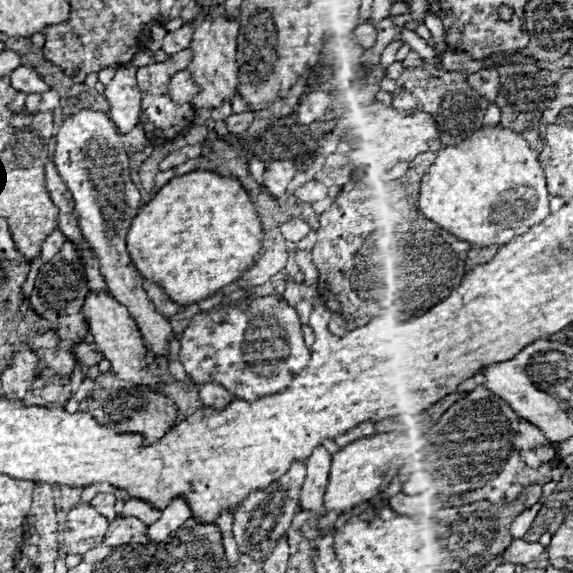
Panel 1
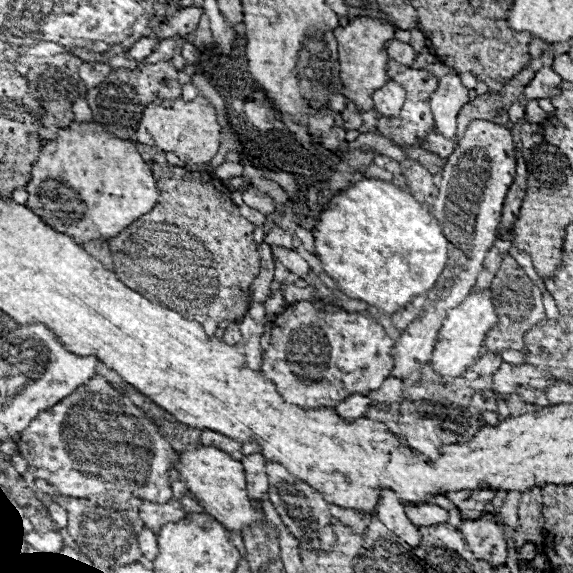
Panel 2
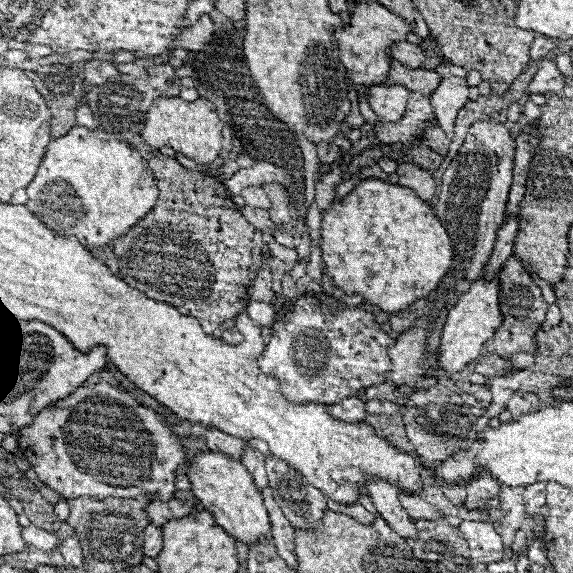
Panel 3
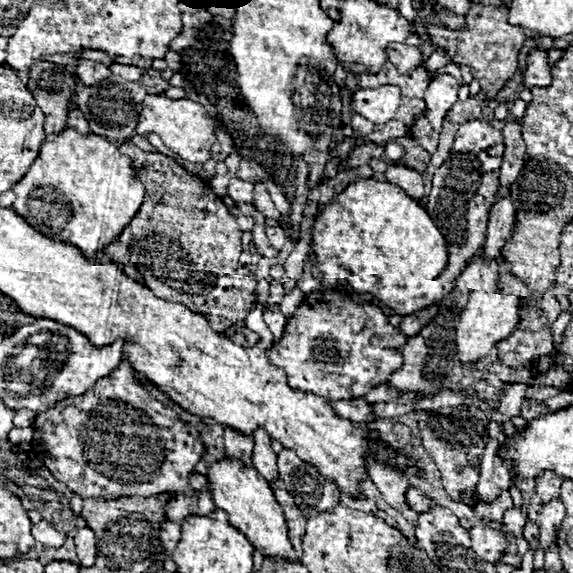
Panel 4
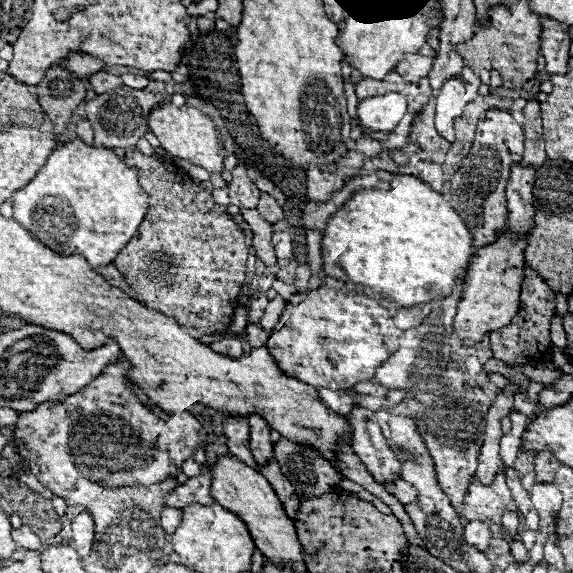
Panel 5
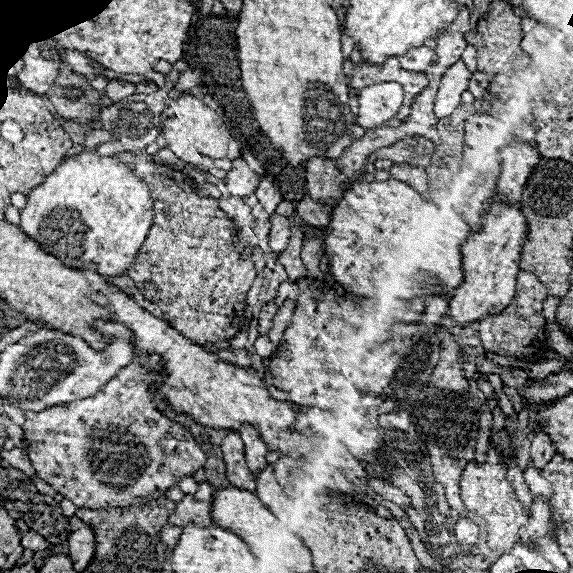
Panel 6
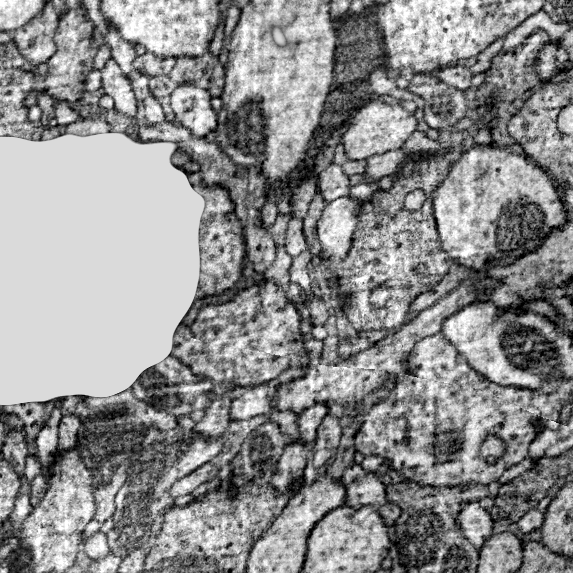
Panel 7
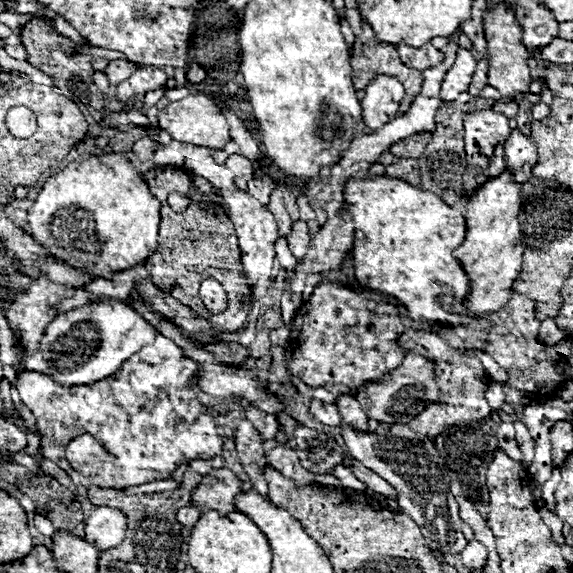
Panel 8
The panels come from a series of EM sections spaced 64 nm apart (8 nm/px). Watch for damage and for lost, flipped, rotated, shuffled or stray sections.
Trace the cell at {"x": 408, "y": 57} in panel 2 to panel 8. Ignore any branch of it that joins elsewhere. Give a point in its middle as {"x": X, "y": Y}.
{"x": 425, "y": 57}

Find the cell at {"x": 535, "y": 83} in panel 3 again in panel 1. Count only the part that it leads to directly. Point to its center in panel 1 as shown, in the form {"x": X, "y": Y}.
{"x": 24, "y": 78}

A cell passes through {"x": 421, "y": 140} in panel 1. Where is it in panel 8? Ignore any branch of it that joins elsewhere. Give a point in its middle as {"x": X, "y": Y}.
{"x": 197, "y": 120}

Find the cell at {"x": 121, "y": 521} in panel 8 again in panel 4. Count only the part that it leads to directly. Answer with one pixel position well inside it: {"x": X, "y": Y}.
{"x": 85, "y": 541}

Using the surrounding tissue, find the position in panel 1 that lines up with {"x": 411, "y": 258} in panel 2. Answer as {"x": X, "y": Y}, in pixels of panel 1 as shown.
{"x": 160, "y": 249}

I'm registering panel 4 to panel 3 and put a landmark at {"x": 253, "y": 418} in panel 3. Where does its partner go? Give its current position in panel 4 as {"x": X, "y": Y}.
{"x": 265, "y": 418}

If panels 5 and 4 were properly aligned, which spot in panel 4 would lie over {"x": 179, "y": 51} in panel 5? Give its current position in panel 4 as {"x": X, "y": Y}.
{"x": 174, "y": 43}

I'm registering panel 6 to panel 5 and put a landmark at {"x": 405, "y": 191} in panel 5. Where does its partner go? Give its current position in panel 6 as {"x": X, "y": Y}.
{"x": 390, "y": 196}

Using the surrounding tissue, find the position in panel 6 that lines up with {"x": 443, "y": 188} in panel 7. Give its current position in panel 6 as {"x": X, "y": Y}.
{"x": 140, "y": 200}

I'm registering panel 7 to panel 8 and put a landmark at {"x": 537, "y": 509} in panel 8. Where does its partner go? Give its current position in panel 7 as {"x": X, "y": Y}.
{"x": 35, "y": 502}

